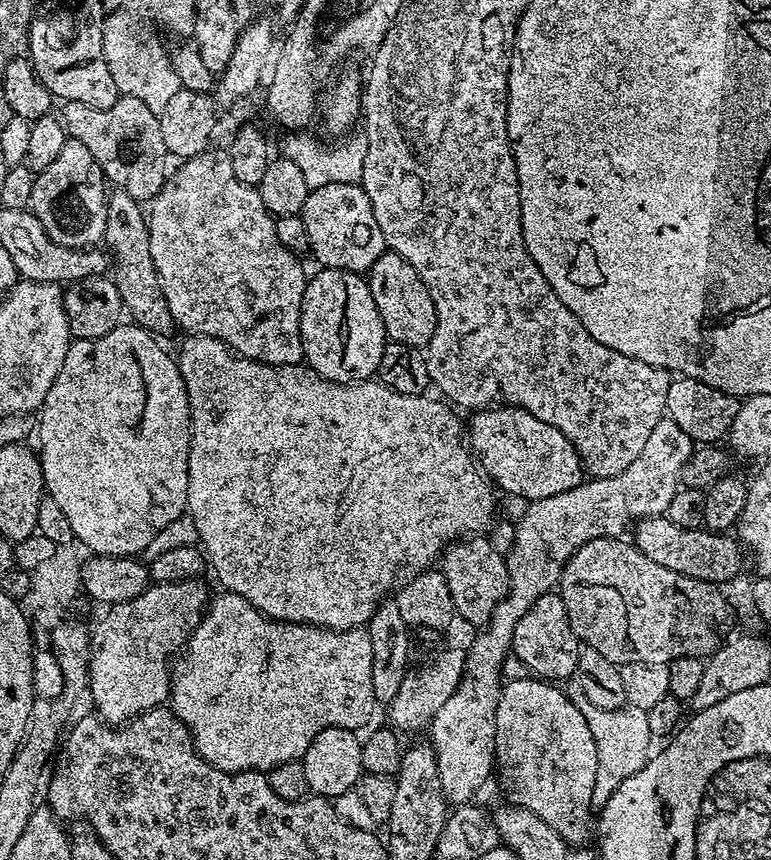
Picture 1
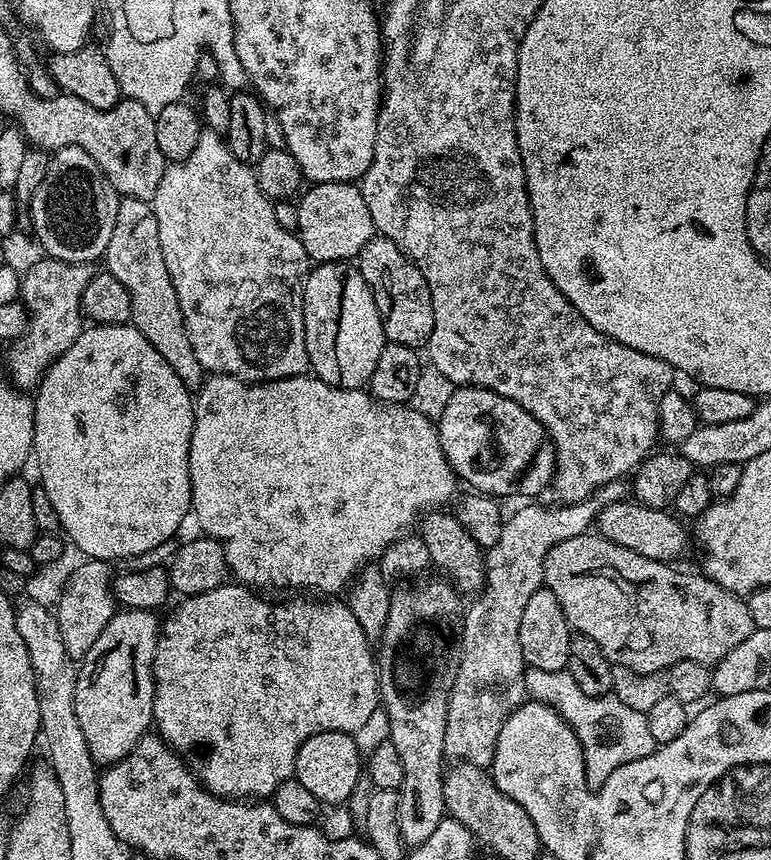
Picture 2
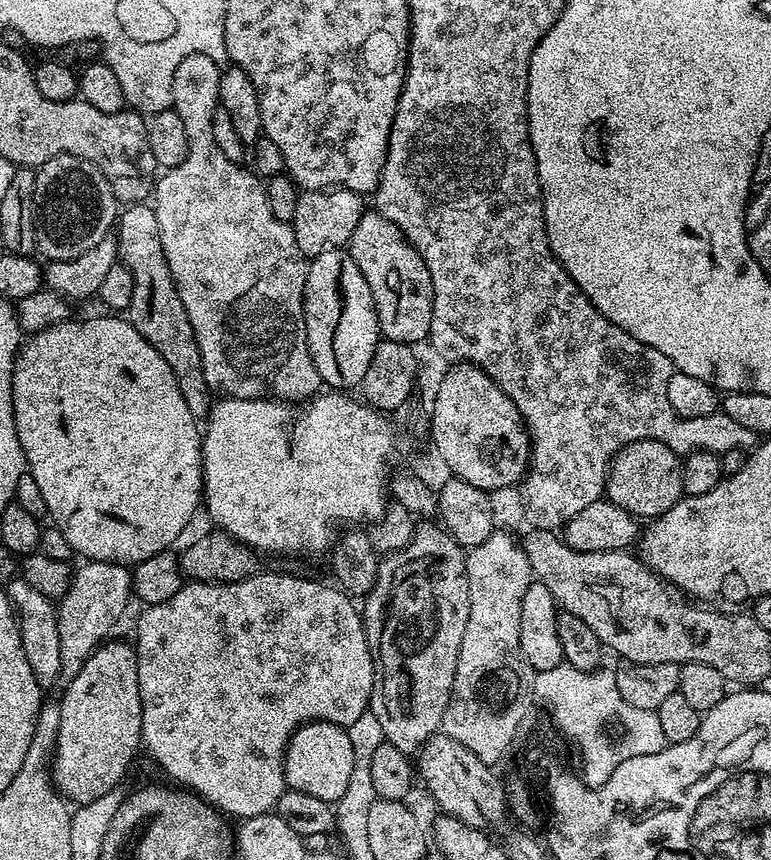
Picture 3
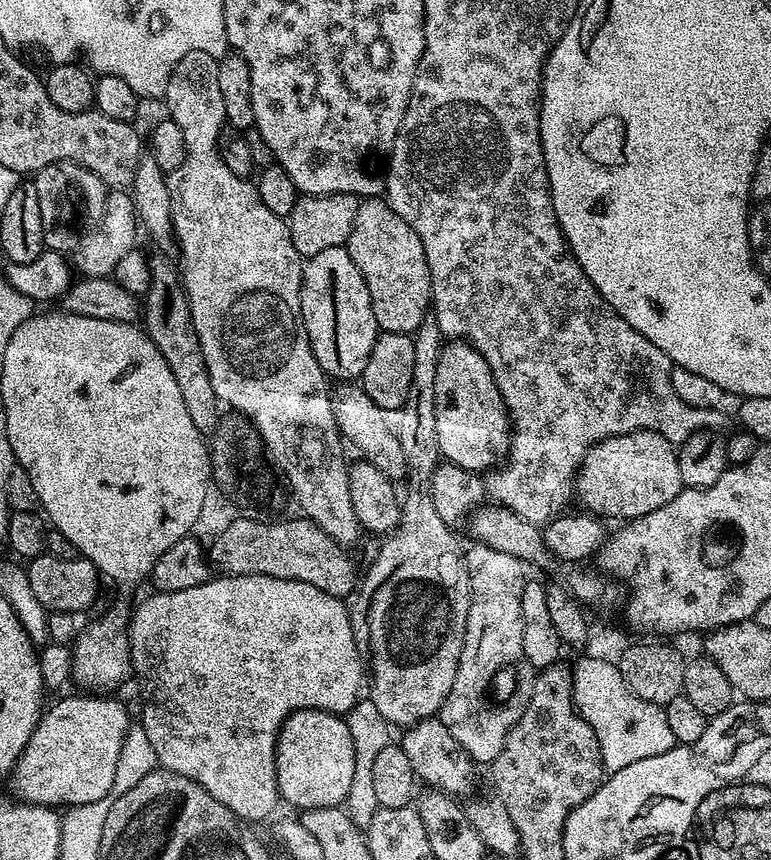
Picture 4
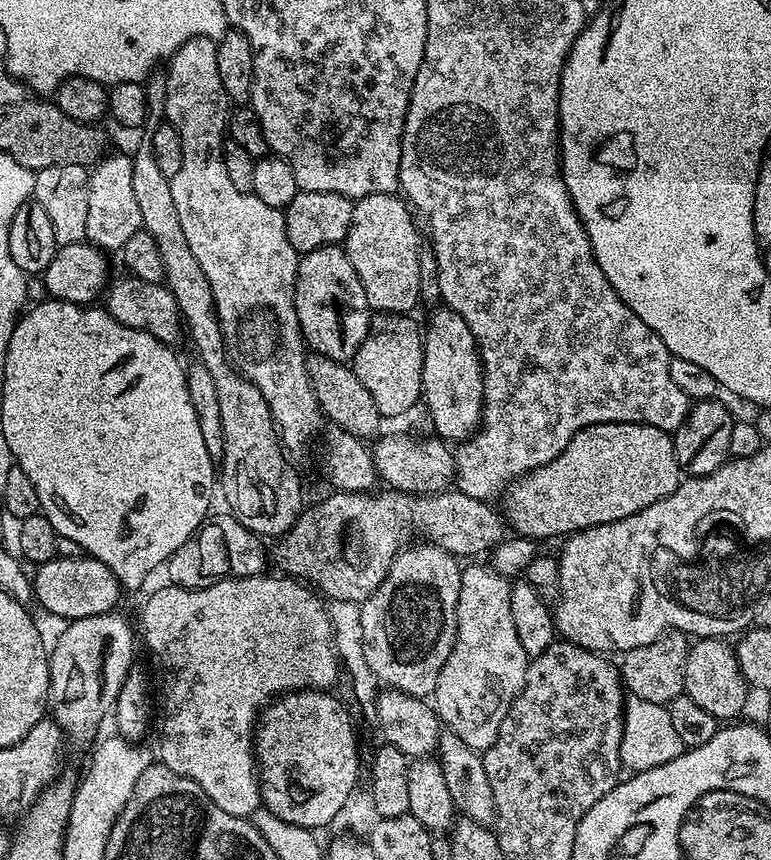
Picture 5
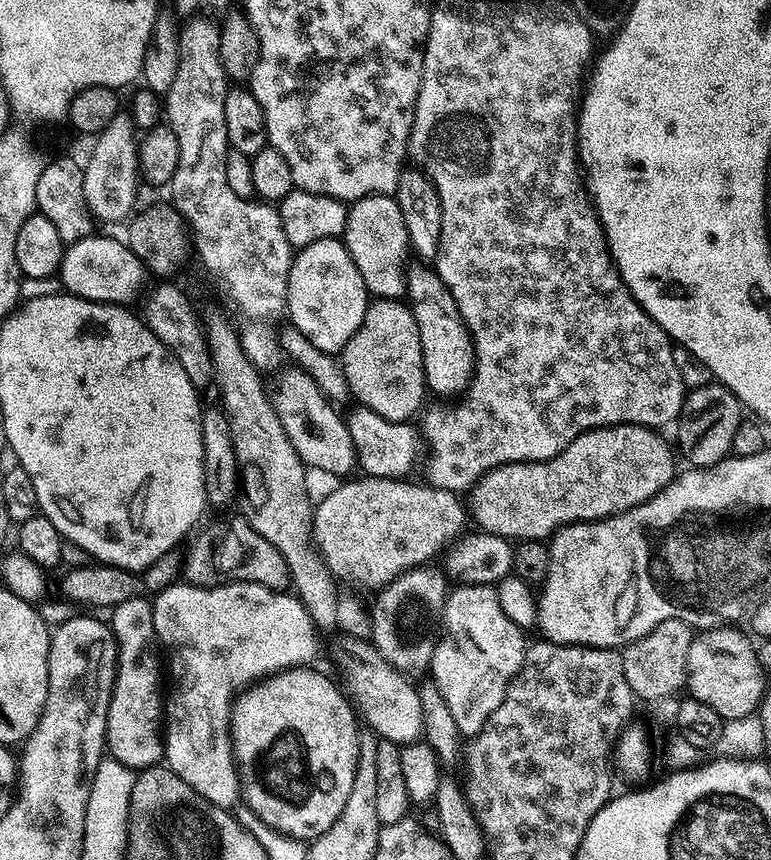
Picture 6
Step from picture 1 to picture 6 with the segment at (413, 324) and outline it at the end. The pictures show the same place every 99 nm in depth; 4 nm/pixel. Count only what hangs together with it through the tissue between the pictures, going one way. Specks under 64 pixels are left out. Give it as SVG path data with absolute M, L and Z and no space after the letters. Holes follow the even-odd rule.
M395 195L364 196L361 200L351 201L342 239L350 258L354 258L354 266L358 266L358 274L362 274L362 282L369 294L382 300L398 300L405 295L404 259L410 256L410 245Z

